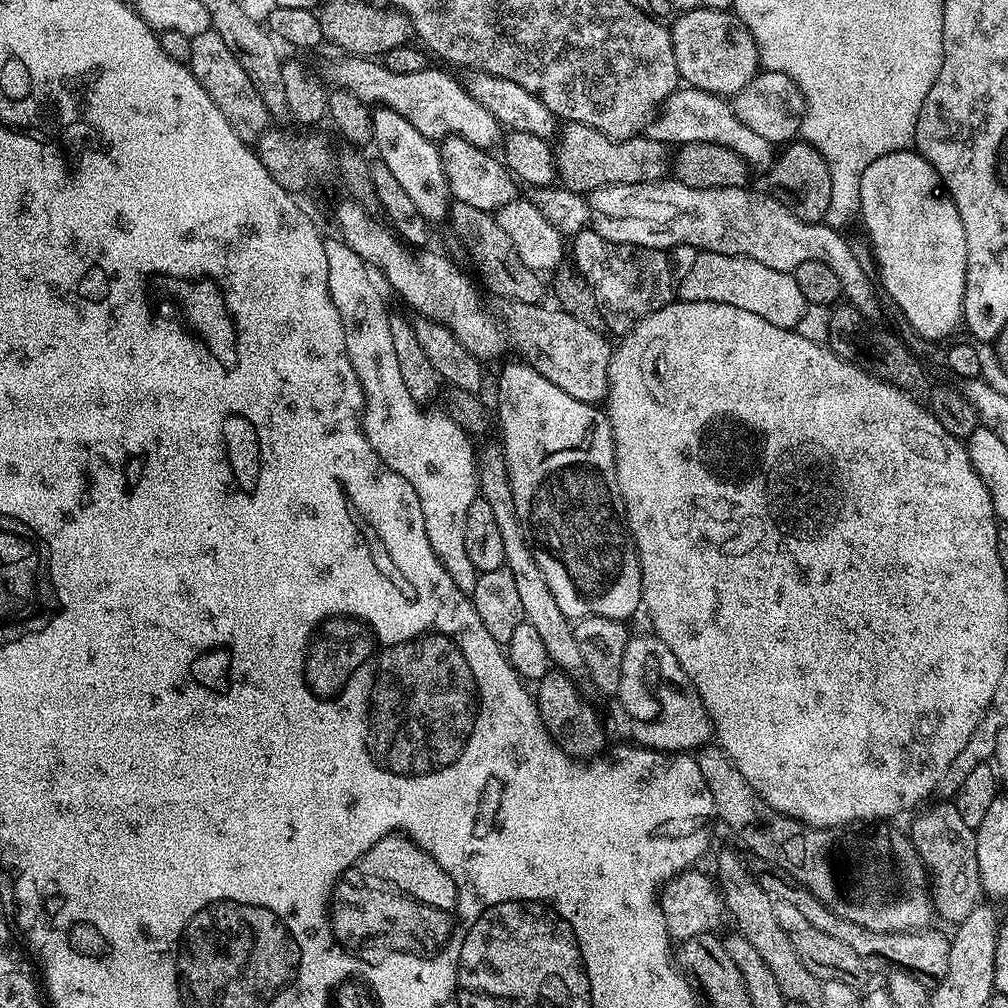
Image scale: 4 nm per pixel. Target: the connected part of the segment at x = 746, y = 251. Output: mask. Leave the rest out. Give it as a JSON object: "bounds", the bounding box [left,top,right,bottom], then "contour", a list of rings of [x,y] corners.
{"bounds":[586,178,880,322],"contour":[[[661,178],[659,180],[651,180],[650,182],[646,182],[645,184],[607,184],[605,188],[595,188],[593,192],[587,193],[586,199],[588,201],[588,218],[591,224],[591,227],[596,229],[596,232],[602,237],[606,238],[610,242],[614,242],[615,244],[637,244],[638,246],[642,246],[643,248],[667,248],[669,250],[676,248],[680,244],[689,244],[691,248],[697,249],[697,250],[703,250],[706,252],[717,252],[718,254],[730,254],[731,256],[745,256],[746,258],[754,258],[758,262],[762,262],[762,266],[770,266],[770,270],[782,270],[783,272],[790,272],[795,273],[795,270],[798,266],[802,266],[802,262],[806,262],[807,260],[813,260],[814,262],[826,262],[826,266],[830,266],[830,270],[834,270],[834,274],[838,274],[838,282],[840,283],[840,290],[843,296],[843,299],[847,301],[847,303],[851,304],[853,308],[857,308],[863,314],[865,321],[872,322],[875,320],[872,320],[876,316],[876,311],[880,308],[880,300],[878,297],[876,297],[876,288],[877,285],[874,283],[872,285],[872,280],[870,277],[868,277],[868,272],[866,269],[864,269],[864,264],[862,261],[859,260],[858,257],[856,257],[856,252],[854,249],[851,248],[850,245],[848,245],[848,240],[841,234],[837,229],[832,228],[828,225],[827,222],[821,222],[818,224],[807,224],[806,222],[802,222],[800,219],[796,217],[795,214],[793,214],[790,210],[786,210],[786,206],[782,206],[782,202],[778,202],[776,199],[773,198],[772,195],[770,195],[767,191],[764,192],[751,192],[751,187],[745,186],[743,188],[711,188],[710,190],[698,190],[697,188],[691,188],[690,186],[686,186],[685,184],[679,184],[675,178]]]}

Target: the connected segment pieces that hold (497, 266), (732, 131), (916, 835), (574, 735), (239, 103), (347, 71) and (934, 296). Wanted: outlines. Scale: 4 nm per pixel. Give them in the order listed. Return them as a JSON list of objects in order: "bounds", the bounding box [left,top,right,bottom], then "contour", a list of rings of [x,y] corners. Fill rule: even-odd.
[{"bounds":[450,203,546,304],"contour":[[[453,203],[450,208],[450,221],[452,220],[452,228],[456,231],[458,239],[464,243],[466,251],[472,255],[472,260],[476,263],[476,268],[480,271],[479,283],[485,289],[489,288],[496,296],[505,296],[505,301],[515,302],[518,304],[538,304],[545,299],[544,288],[546,292],[546,284],[542,281],[541,273],[530,270],[530,266],[526,266],[526,262],[522,262],[522,258],[518,258],[518,250],[514,250],[514,244],[510,242],[510,238],[506,238],[502,226],[498,226],[495,215],[478,210],[474,206],[466,206],[465,204]]]},{"bounds":[646,86,778,173],"contour":[[[687,86],[677,87],[665,98],[655,115],[647,121],[646,134],[663,145],[667,145],[668,140],[676,140],[677,145],[710,142],[726,146],[734,150],[734,154],[738,154],[753,173],[767,173],[778,159],[777,149],[771,142],[762,138],[762,134],[754,134],[750,126],[742,126],[742,122],[738,122],[738,114],[734,114],[731,103],[725,97]]]},{"bounds":[910,803,982,926],"contour":[[[955,803],[936,804],[913,822],[910,839],[920,855],[920,861],[924,863],[924,871],[930,881],[930,895],[935,915],[941,916],[949,926],[955,926],[961,924],[982,900],[976,829],[966,826],[966,822],[958,814]]]},{"bounds":[534,670,606,758],"contour":[[[549,670],[535,685],[534,699],[546,730],[567,756],[596,758],[601,755],[600,747],[606,741],[601,717],[596,717],[595,710],[584,701],[587,700],[585,693],[577,688],[567,674],[559,670]]]},{"bounds":[188,30,270,142],"contour":[[[209,30],[192,37],[188,67],[192,69],[194,78],[198,78],[202,90],[206,90],[210,98],[214,98],[214,106],[218,106],[218,110],[226,114],[238,138],[242,138],[245,142],[255,142],[263,132],[269,131],[270,117],[266,102],[262,102],[258,90],[254,90],[246,70],[242,70],[230,46],[222,42],[222,34]]]},{"bounds":[327,54,502,150],"contour":[[[347,54],[341,55],[339,58],[341,60],[334,61],[328,68],[329,81],[327,80],[327,83],[329,85],[352,92],[354,98],[366,102],[369,106],[383,106],[389,112],[402,114],[402,118],[406,118],[406,122],[410,122],[410,126],[414,126],[414,130],[418,130],[418,134],[422,134],[428,140],[439,142],[445,136],[461,136],[466,138],[466,142],[488,150],[493,147],[491,144],[496,139],[496,143],[501,139],[502,129],[494,118],[494,114],[490,114],[490,110],[478,106],[478,102],[474,102],[474,98],[470,98],[470,94],[464,89],[464,85],[459,79],[454,80],[448,73],[439,72],[435,66],[418,70],[418,74],[394,74],[394,70],[386,70],[384,63],[376,58]]]},{"bounds":[858,150,966,340],"contour":[[[905,150],[903,152],[891,152],[890,154],[886,154],[882,158],[878,158],[874,162],[870,162],[870,166],[866,166],[866,170],[860,175],[860,207],[858,209],[858,216],[861,216],[864,219],[864,228],[868,231],[868,236],[872,239],[872,252],[876,255],[876,264],[880,267],[880,280],[879,283],[882,285],[884,283],[884,288],[888,291],[888,296],[893,300],[894,303],[900,307],[900,312],[902,315],[908,319],[908,324],[913,328],[914,331],[917,332],[920,336],[925,336],[928,340],[940,340],[943,336],[948,336],[952,331],[957,327],[958,329],[962,324],[962,317],[964,314],[964,291],[966,290],[966,230],[962,230],[962,218],[958,214],[958,210],[954,206],[954,202],[952,201],[952,197],[948,195],[948,189],[945,188],[944,183],[941,182],[939,174],[934,170],[934,166],[930,166],[930,162],[925,156],[921,156],[919,152],[915,150]]]}]

